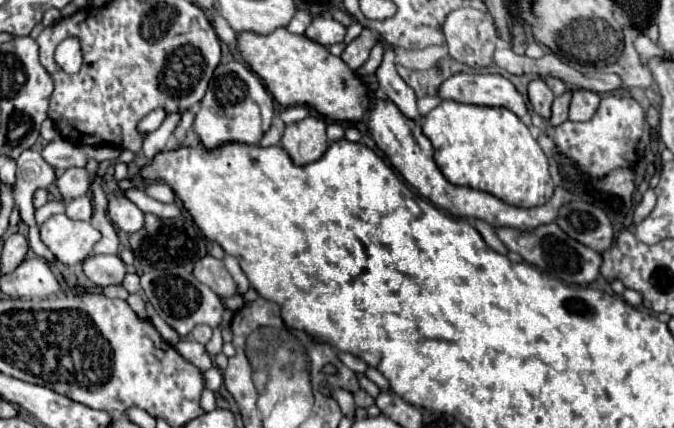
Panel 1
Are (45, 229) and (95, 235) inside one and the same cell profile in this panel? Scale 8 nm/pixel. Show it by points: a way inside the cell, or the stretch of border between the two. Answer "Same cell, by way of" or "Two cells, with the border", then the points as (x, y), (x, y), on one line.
Same cell, by way of (48, 236)

